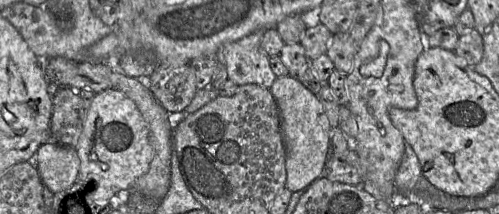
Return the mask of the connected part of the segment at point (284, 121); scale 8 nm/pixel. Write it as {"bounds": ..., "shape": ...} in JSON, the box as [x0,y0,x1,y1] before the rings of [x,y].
{"bounds":[270,77,331,193],"shape":[[[277,77],[270,91],[279,110],[281,133],[285,145],[285,188],[292,193],[307,189],[323,176],[330,156],[331,127],[317,95],[306,89],[296,78]]]}

